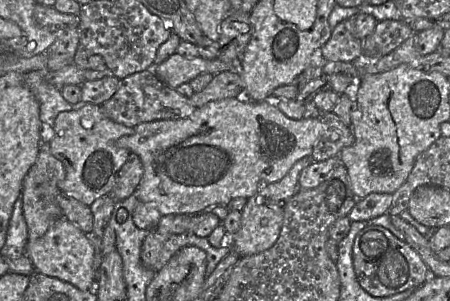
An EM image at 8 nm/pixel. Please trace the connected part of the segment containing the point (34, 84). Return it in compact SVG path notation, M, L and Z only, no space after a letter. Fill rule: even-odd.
M44 71L25 73L24 80L39 102L40 120L43 123L45 137L48 137L60 112L78 109L82 105L82 103L71 105L67 102L62 96L60 89L45 80Z

